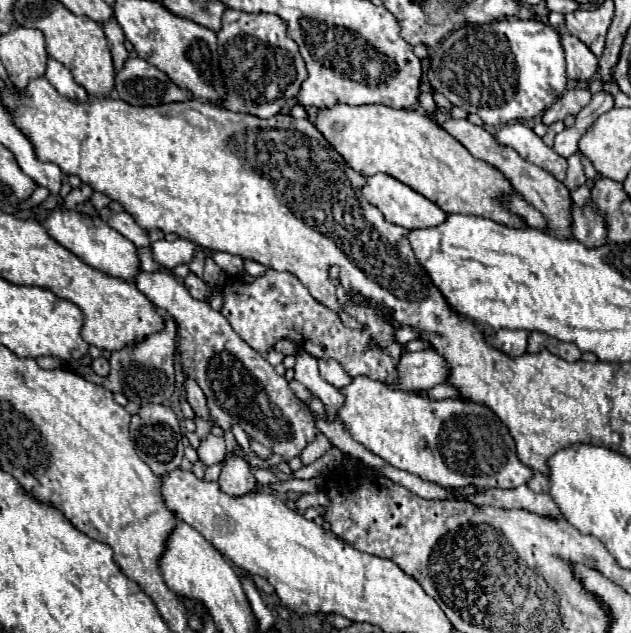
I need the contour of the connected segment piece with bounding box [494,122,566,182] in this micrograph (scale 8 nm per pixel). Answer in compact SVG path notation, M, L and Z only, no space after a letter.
M520 122L508 124L508 126L502 126L494 134L494 138L500 146L514 148L524 160L546 170L556 180L562 182L566 178L566 158L562 158L550 146L546 146L542 142L542 138L536 136L536 132L532 128L520 124Z

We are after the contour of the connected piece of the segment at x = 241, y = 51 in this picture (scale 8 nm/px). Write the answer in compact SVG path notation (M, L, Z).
M226 10L222 30L218 32L220 68L226 80L226 96L220 108L246 112L258 118L272 118L282 106L298 96L300 84L308 78L298 44L288 36L286 22L276 14L248 14Z

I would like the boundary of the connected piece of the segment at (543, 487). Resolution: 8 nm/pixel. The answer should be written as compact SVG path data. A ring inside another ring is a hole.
M534 472L534 476L532 476L532 480L528 482L528 486L530 486L530 490L534 490L534 492L548 492L550 480L548 480L544 474Z

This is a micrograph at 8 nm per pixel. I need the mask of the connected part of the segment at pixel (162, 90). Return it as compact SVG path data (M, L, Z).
M130 58L116 74L116 92L132 106L160 106L192 98L190 90L176 86L162 70L142 58Z

